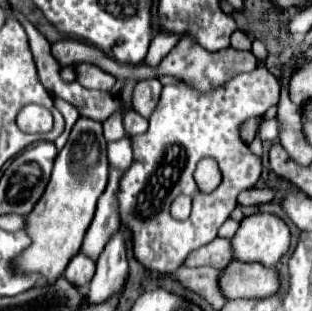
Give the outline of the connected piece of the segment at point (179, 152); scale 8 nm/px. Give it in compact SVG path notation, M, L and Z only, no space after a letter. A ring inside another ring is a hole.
M260 68L260 70L254 70L254 72L250 72L250 74L240 74L240 76L236 76L234 80L230 80L226 86L220 86L220 88L216 88L216 90L210 90L210 92L198 92L198 90L194 90L190 84L186 84L186 82L182 82L182 84L178 84L178 86L164 86L162 88L162 94L160 94L160 100L158 100L158 104L156 104L156 108L154 108L154 112L152 112L152 116L148 118L148 122L150 122L150 126L148 126L148 130L146 130L146 134L138 134L138 136L134 136L134 138L130 138L132 140L132 150L134 150L134 162L132 162L132 166L122 174L122 182L118 182L118 208L120 208L120 222L122 222L122 226L126 226L126 230L130 230L130 234L134 234L134 246L132 246L132 252L134 252L134 258L144 266L144 268L148 268L148 270L158 270L158 272L170 272L170 270L176 270L178 266L182 266L184 264L184 258L192 252L192 250L196 250L196 248L200 248L200 246L204 246L204 244L208 244L208 242L212 242L214 238L216 238L216 234L218 234L218 228L224 224L224 220L230 216L230 212L236 208L236 196L242 192L242 190L248 190L248 188L252 188L256 182L258 182L258 178L260 178L260 172L262 172L262 162L260 162L260 158L256 158L252 152L250 152L250 148L244 144L244 140L240 138L240 124L244 122L244 120L248 120L248 118L256 118L256 116L262 116L262 114L266 114L266 110L268 108L272 108L272 106L276 106L278 104L278 100L280 100L280 84L278 84L278 80L276 78L270 78L270 72L268 70L264 70L264 68ZM202 158L214 158L216 162L218 162L218 166L220 166L220 172L222 172L222 182L220 182L220 186L214 190L214 192L198 192L198 184L194 182L194 170L196 170L196 164L202 160ZM178 194L186 194L186 196L192 196L192 214L190 214L190 218L188 220L174 220L172 216L170 216L170 202L178 196Z

